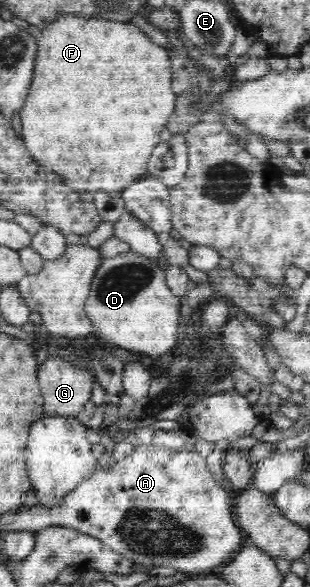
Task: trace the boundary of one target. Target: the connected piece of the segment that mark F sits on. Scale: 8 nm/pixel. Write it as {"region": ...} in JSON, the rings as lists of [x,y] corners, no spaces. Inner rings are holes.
{"region":[[[61,16],[57,18],[49,28],[43,30],[37,42],[37,62],[31,82],[31,90],[27,93],[26,101],[18,110],[22,124],[22,139],[27,152],[35,162],[42,164],[47,170],[53,170],[63,177],[65,183],[79,190],[105,190],[112,193],[121,193],[126,186],[139,180],[140,177],[148,176],[148,164],[153,149],[161,142],[159,134],[165,130],[167,120],[171,116],[176,105],[176,94],[172,89],[172,68],[168,55],[168,49],[153,43],[143,32],[139,32],[133,23],[121,24],[121,22],[109,22],[109,20],[97,20],[97,18],[79,18],[79,16]],[[81,92],[127,92],[127,94],[81,94]]]}

